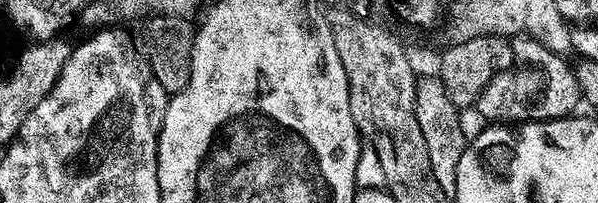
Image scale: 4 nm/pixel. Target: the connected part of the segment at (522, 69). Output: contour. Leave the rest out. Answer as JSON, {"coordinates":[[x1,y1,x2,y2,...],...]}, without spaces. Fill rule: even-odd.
{"coordinates":[[519,35,512,41,513,54,517,61,515,67,502,72,485,87,475,105,476,111,481,111,489,122,528,122,530,120,559,120,574,111,578,103,582,103,581,86,577,81,574,65,569,65,564,55,557,55,532,36]]}

